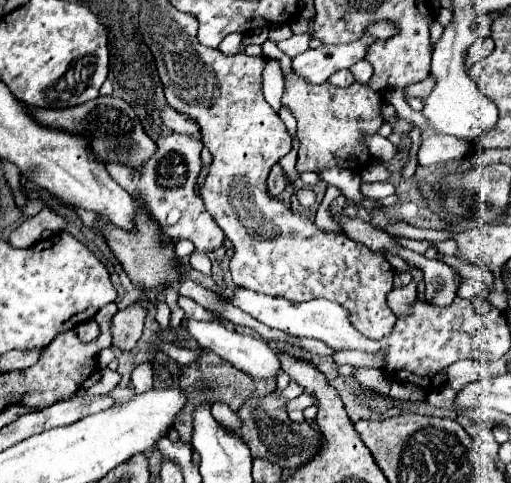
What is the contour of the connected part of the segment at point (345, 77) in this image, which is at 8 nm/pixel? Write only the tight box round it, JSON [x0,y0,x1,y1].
[330,70,354,88]

